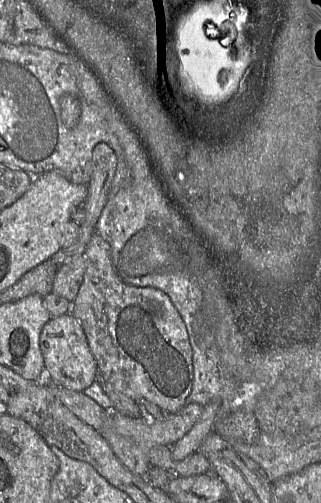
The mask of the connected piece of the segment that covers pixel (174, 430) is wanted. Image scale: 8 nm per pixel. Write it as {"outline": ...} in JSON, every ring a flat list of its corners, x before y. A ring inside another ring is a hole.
{"outline":[[98,371,98,379,101,382,103,390,107,394,107,396,111,399,113,403,113,410,108,411,106,423,103,428,98,431,104,439,109,443,111,449,119,459,119,461,132,473,135,475,141,476,147,479,147,473,149,468,151,467,149,461,149,451,158,445,167,445,172,447,179,439,181,439,188,431,192,429,192,427,201,419,201,416,204,411,204,406,201,406,196,403,190,403,185,405,180,411,173,413,167,420,165,421,156,421,151,419,144,419,143,417,143,409,141,406,133,400,132,398,126,396,125,394,117,391,111,384,105,382,101,378,99,378]]}

